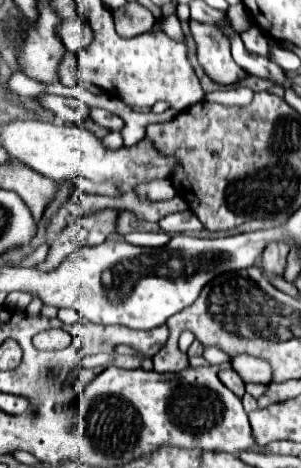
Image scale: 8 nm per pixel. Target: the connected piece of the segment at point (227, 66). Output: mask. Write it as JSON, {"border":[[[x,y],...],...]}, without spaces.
{"border":[[[189,20],[189,32],[197,44],[197,60],[203,72],[215,84],[235,84],[247,76],[243,68],[239,68],[229,52],[229,42],[221,34],[221,30]]]}

